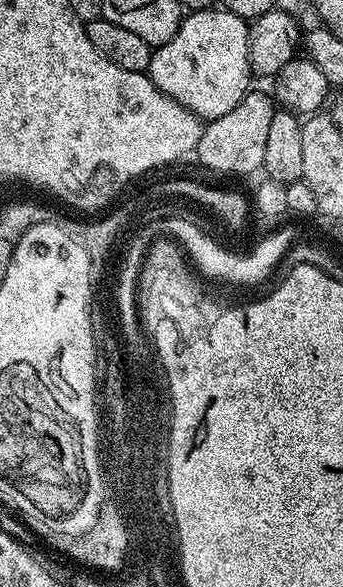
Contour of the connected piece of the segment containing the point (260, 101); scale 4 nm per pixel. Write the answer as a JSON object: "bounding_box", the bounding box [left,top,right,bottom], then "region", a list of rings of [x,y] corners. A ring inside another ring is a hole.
{"bounding_box":[194,88,277,174],"region":[[[256,88],[249,89],[242,100],[238,100],[238,104],[226,112],[226,116],[211,119],[204,126],[194,158],[216,174],[252,174],[255,170],[259,171],[266,156],[266,135],[270,133],[270,123],[273,122],[277,109],[271,93],[263,94]]]}

